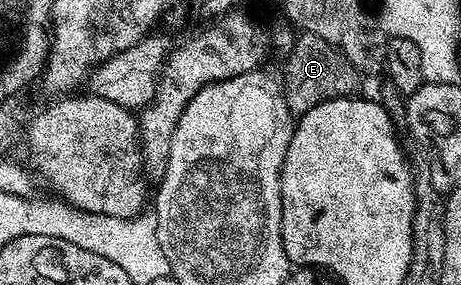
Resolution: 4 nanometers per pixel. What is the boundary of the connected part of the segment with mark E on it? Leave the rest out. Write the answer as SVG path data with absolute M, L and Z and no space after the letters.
M302 32L299 40L290 48L286 56L286 69L280 75L282 95L286 97L286 105L291 117L301 118L316 106L329 100L340 100L355 95L360 73L354 69L352 62L333 48L324 38L316 38L316 34Z

